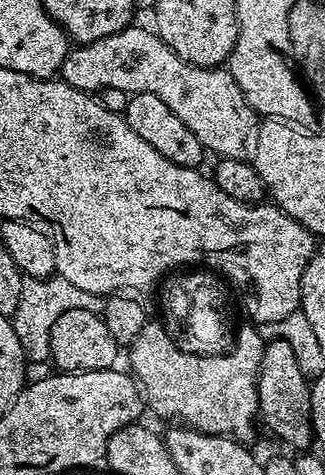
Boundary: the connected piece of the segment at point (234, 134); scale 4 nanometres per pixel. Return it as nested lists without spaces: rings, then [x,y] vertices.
[[[130,25],[110,37],[102,37],[102,41],[73,46],[62,65],[59,78],[74,89],[89,93],[99,93],[106,89],[122,89],[129,96],[137,95],[140,91],[154,93],[154,97],[160,98],[185,123],[186,129],[198,137],[205,152],[212,154],[213,151],[216,157],[225,159],[241,158],[253,146],[258,130],[258,116],[237,91],[234,77],[220,67],[199,67],[182,61],[182,57],[178,57],[178,53],[174,53],[174,49],[170,49],[170,45],[166,45],[166,41],[162,41],[155,30],[148,28],[147,31],[144,27],[136,26]]]

